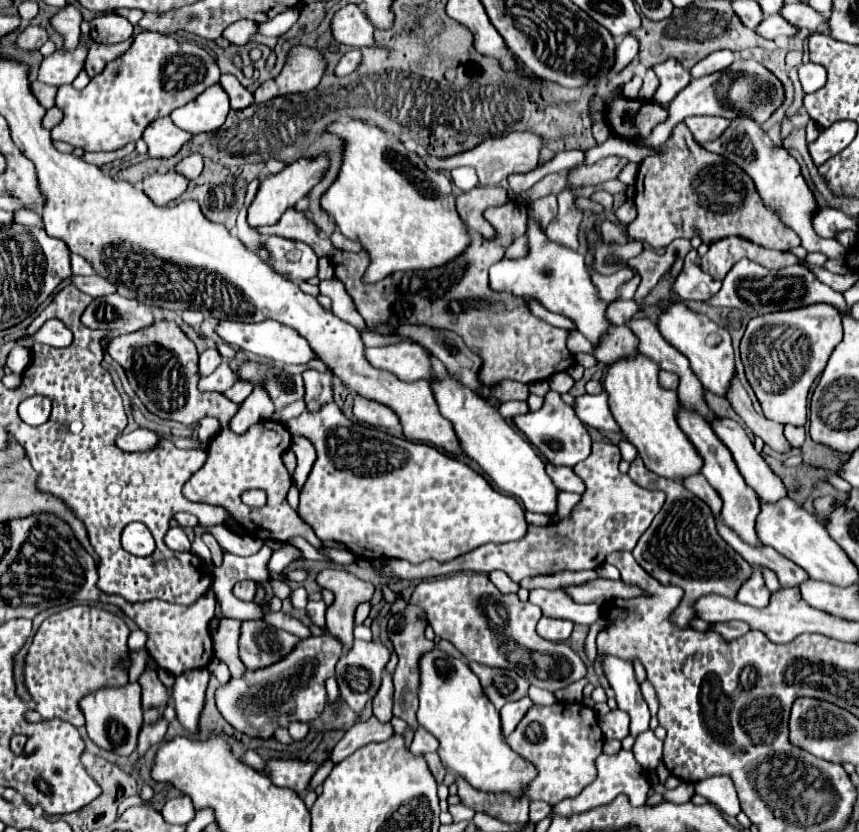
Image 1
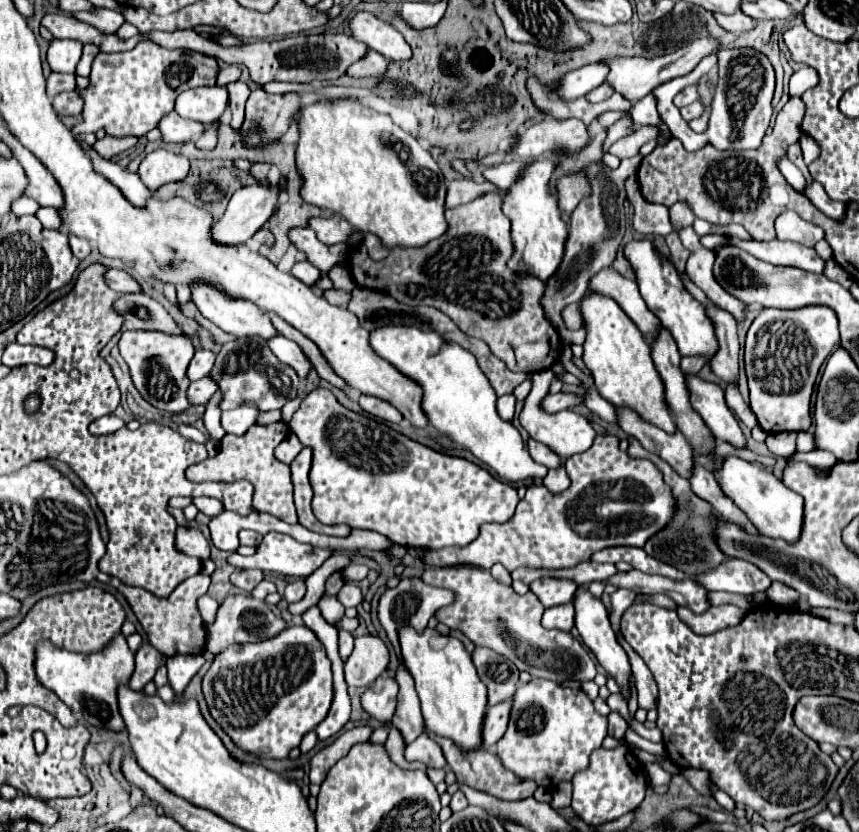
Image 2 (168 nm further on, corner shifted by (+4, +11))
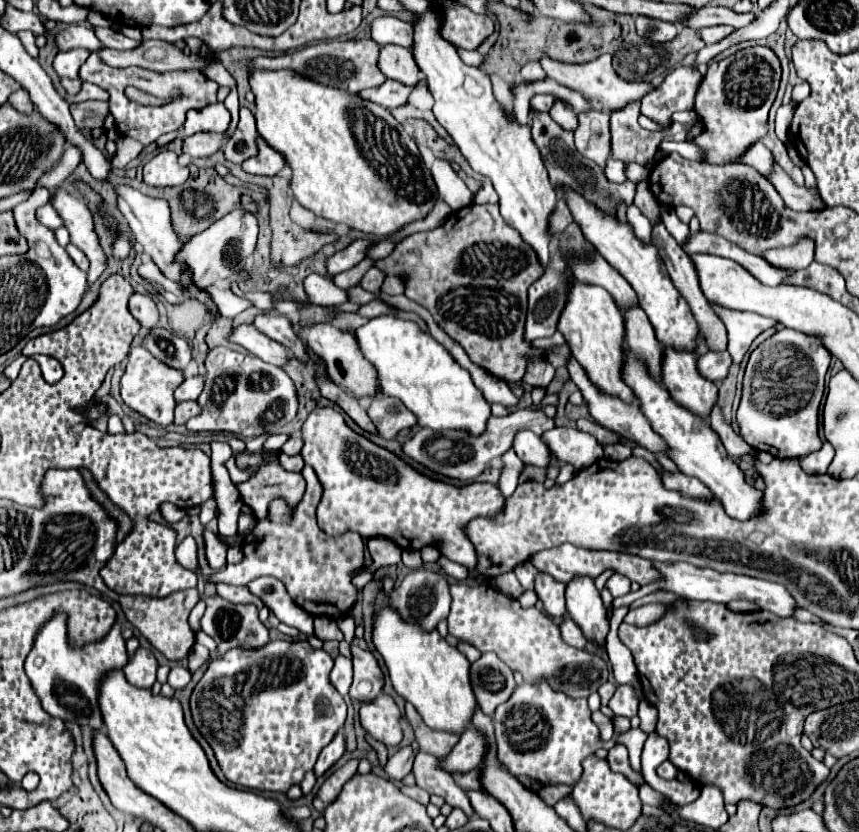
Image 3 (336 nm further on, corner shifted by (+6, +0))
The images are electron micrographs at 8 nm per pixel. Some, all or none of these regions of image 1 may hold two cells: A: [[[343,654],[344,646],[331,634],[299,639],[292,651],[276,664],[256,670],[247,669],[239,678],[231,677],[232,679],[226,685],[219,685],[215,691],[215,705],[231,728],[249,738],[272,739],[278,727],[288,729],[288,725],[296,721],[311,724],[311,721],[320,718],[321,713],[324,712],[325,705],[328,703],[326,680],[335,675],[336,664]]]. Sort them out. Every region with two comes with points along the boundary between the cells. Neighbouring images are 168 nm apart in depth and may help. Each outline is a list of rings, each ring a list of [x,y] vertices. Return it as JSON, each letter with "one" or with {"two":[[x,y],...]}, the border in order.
{"A":"one"}

